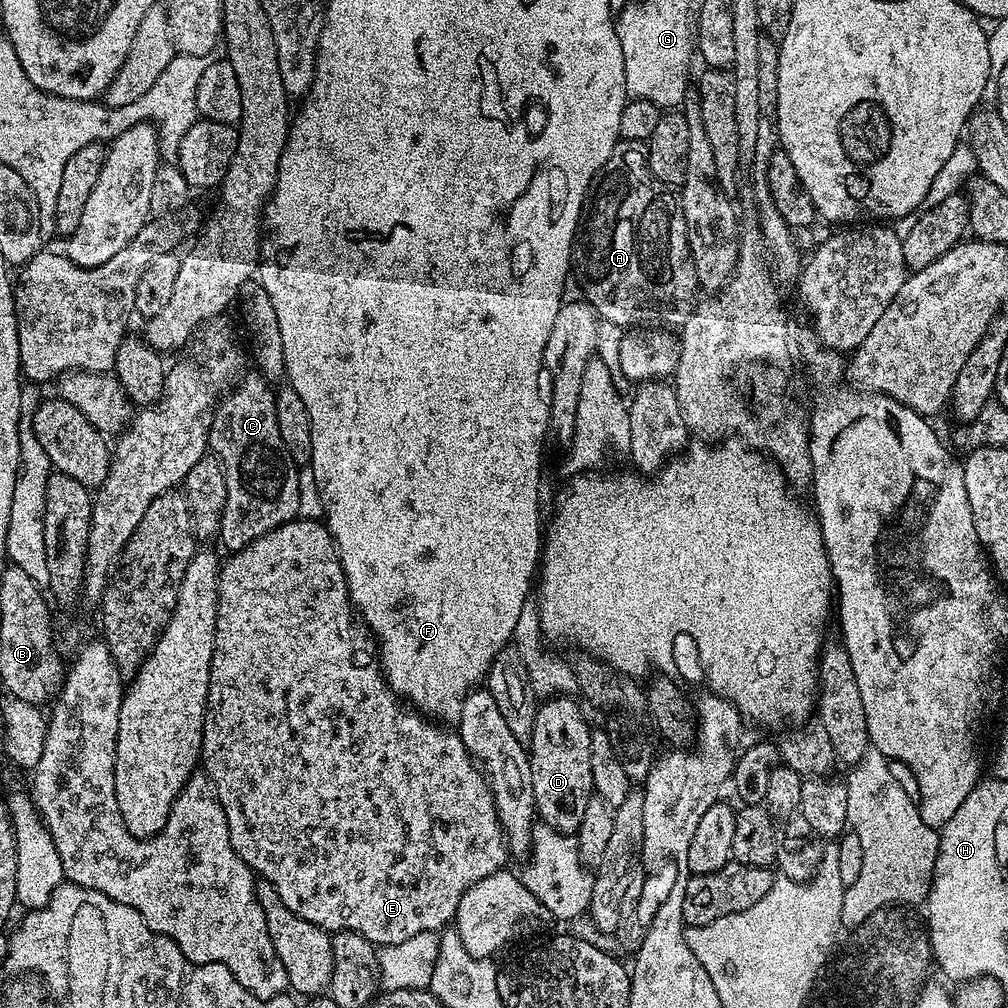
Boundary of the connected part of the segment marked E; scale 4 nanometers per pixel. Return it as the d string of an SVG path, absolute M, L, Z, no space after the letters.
M294 519L281 528L262 534L262 538L227 558L229 560L225 559L220 565L216 643L212 645L200 759L226 814L230 846L234 846L242 862L246 862L259 879L270 881L274 890L278 890L278 898L282 898L298 918L306 918L306 922L314 922L314 926L325 928L330 934L357 932L371 944L383 946L406 942L406 938L414 938L414 934L419 932L439 933L447 929L456 919L462 894L470 890L474 882L501 871L510 859L486 776L455 731L443 732L439 723L405 706L389 688L379 659L374 655L373 637L354 615L352 600L348 596L348 579L342 570L336 544L321 521Z

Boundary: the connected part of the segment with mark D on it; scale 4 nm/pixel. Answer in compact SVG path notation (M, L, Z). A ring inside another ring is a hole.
M557 695L537 707L529 755L537 817L554 830L569 834L578 832L587 802L594 796L590 770L592 728L574 701L571 695Z

